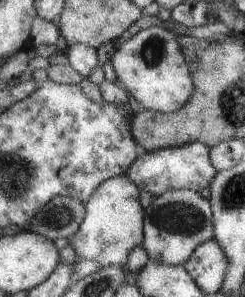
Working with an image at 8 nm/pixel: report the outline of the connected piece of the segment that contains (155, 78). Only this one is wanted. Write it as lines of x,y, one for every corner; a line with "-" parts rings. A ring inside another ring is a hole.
158,25
138,32
116,49
112,62
122,85
146,109
179,112
195,95
195,76
180,45
179,35
166,26

